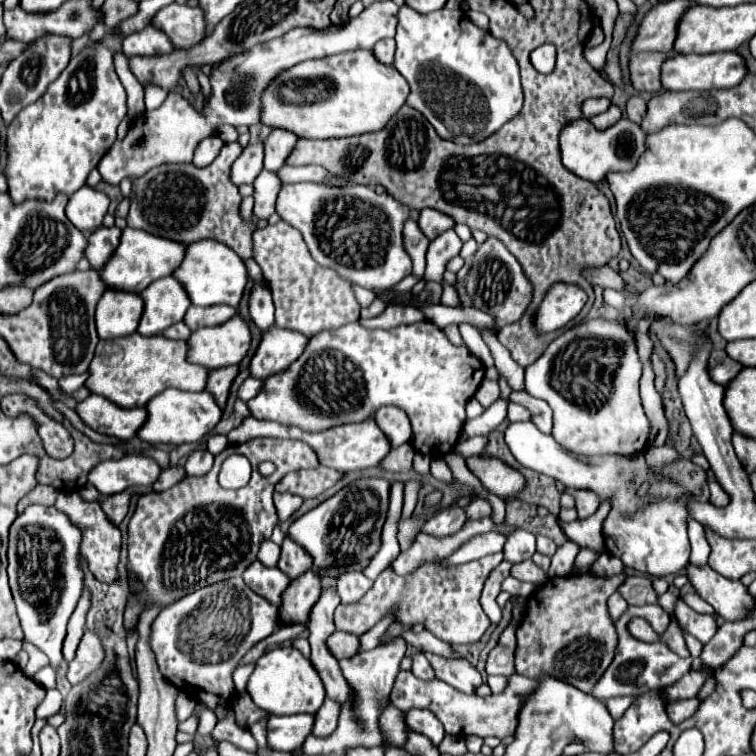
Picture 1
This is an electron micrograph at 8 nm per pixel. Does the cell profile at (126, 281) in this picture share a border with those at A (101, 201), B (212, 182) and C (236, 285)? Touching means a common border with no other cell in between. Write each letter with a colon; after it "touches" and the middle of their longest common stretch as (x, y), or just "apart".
A: apart
B: touches (157, 235)
C: touches (181, 261)

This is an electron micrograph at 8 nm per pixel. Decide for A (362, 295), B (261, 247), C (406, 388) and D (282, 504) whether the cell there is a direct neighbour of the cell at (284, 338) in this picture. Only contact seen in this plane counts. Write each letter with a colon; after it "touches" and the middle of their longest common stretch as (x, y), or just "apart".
A: apart
B: touches (292, 329)
C: touches (290, 364)
D: apart

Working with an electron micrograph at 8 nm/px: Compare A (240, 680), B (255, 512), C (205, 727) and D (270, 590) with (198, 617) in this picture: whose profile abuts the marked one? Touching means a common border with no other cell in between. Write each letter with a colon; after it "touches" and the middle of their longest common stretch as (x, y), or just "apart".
A: touches (232, 679)
B: touches (199, 589)
C: touches (216, 722)
D: touches (258, 593)

